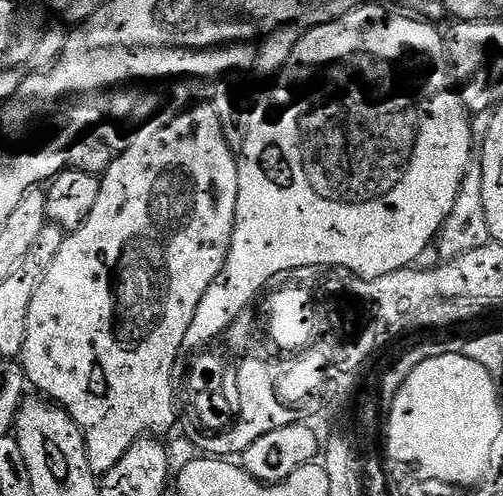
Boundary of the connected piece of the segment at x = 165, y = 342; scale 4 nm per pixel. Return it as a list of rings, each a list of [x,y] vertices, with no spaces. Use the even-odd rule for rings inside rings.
[[[210,102],[199,103],[188,111],[177,112],[176,115],[163,116],[163,113],[159,113],[148,119],[136,131],[139,132],[136,133],[131,148],[129,143],[126,150],[119,153],[124,155],[116,154],[112,158],[111,168],[102,176],[97,193],[97,205],[93,205],[93,213],[89,213],[85,222],[64,238],[53,266],[50,267],[49,273],[45,273],[45,281],[41,281],[37,293],[33,293],[33,302],[29,305],[27,336],[21,356],[28,384],[34,390],[36,387],[40,391],[36,391],[40,396],[58,404],[83,430],[89,469],[93,469],[96,477],[102,477],[113,470],[138,439],[163,437],[174,423],[176,426],[177,400],[173,381],[175,362],[181,353],[185,333],[189,333],[189,325],[193,325],[193,317],[197,313],[197,305],[201,305],[201,297],[209,293],[209,285],[213,285],[217,273],[221,273],[225,265],[231,248],[231,238],[235,232],[239,161],[236,152],[232,151],[225,141],[225,133],[221,133],[221,121],[217,121],[214,106]]]

